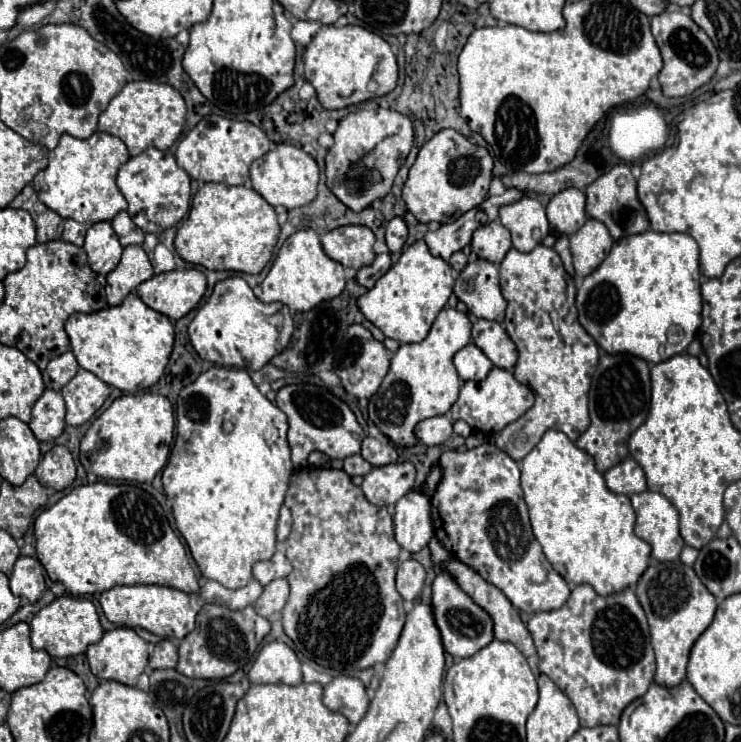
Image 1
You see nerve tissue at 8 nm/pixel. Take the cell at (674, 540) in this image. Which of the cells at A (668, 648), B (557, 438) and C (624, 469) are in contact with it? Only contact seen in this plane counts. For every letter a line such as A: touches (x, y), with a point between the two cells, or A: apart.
A: touches (664, 560)
B: touches (634, 530)
C: touches (639, 492)

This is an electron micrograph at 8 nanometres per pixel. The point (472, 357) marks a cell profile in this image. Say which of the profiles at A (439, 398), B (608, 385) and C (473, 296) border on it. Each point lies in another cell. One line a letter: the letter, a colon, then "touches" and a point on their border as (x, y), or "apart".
A: touches (454, 364)
B: apart
C: apart

